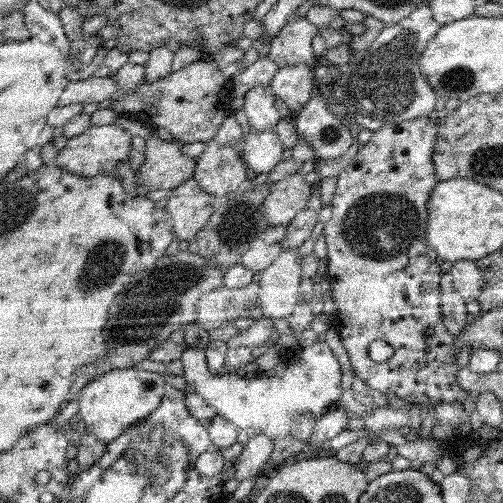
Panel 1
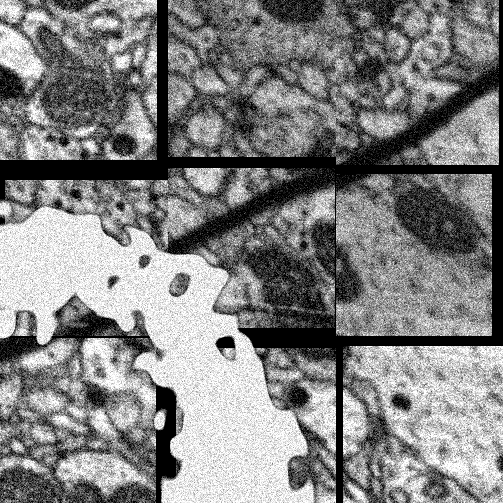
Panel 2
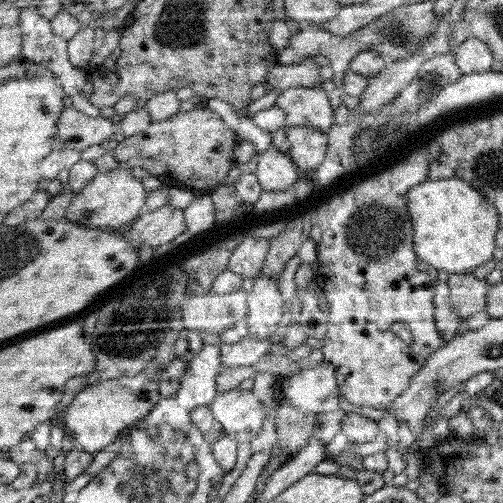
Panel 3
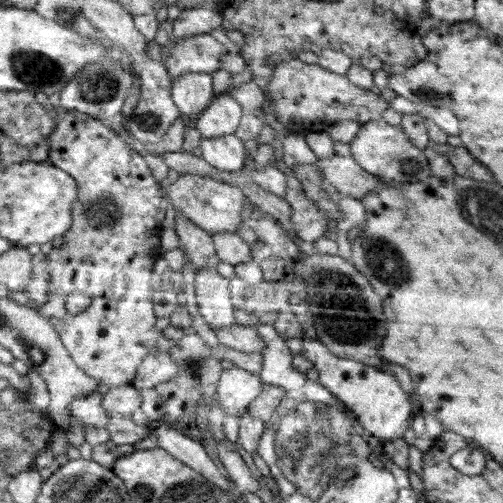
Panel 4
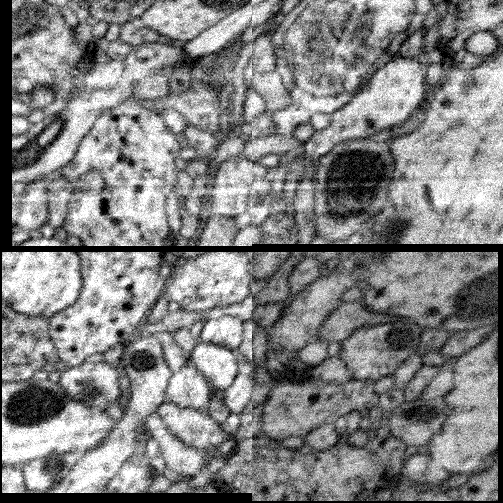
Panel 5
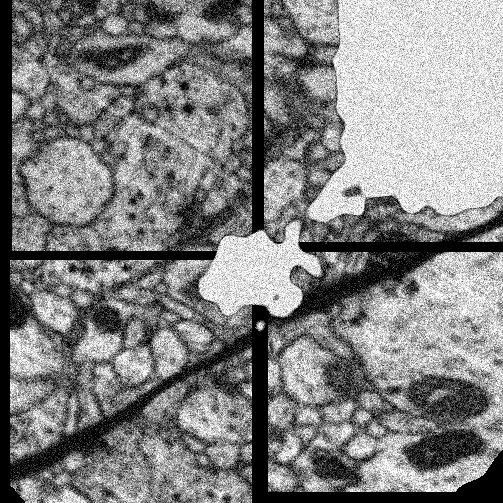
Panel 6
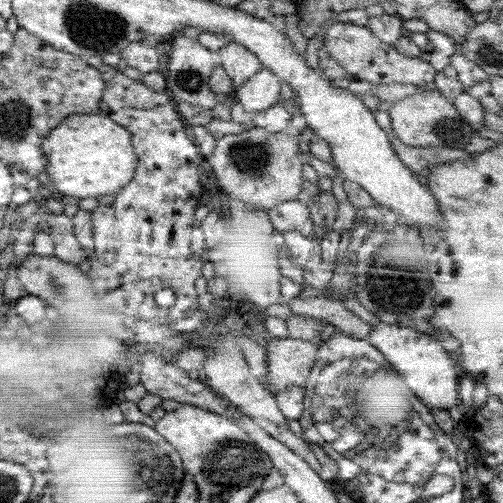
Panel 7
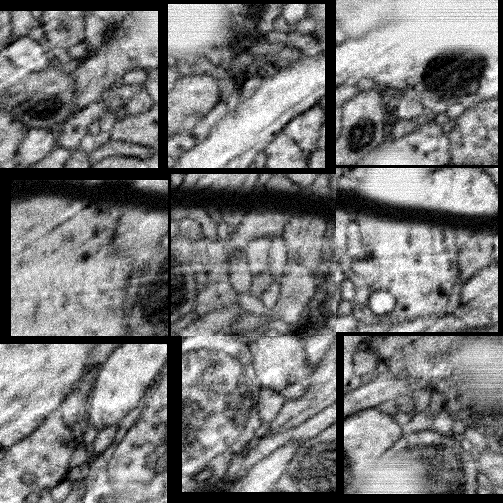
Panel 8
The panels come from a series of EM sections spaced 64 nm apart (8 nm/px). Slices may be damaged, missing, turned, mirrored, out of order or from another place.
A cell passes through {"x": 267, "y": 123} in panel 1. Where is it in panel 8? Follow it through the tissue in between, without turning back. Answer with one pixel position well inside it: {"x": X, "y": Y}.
{"x": 284, "y": 159}

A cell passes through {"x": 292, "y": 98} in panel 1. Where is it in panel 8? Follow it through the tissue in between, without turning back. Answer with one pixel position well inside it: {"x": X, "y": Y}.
{"x": 306, "y": 129}

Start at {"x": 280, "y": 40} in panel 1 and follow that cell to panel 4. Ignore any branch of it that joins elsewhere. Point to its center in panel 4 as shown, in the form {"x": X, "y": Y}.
{"x": 200, "y": 54}

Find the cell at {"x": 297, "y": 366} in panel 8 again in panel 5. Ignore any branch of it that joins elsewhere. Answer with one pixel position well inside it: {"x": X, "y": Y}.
{"x": 269, "y": 84}

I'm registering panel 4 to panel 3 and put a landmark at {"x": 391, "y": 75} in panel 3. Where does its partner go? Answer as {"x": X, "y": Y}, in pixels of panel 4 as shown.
{"x": 108, "y": 13}

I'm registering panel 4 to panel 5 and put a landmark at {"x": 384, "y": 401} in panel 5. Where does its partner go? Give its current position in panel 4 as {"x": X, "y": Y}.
{"x": 397, "y": 104}

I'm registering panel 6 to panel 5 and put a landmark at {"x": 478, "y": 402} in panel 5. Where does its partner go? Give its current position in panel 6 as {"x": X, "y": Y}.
{"x": 376, "y": 483}

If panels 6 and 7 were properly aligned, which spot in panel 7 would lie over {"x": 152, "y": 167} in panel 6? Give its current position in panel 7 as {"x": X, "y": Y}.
{"x": 146, "y": 217}

